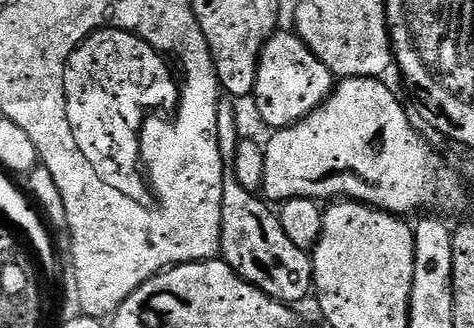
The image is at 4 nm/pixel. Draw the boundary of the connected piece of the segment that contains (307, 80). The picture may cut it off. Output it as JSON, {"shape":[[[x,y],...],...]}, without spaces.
{"shape":[[[278,30],[267,41],[265,49],[261,51],[257,81],[253,87],[251,100],[252,103],[257,103],[257,112],[261,115],[262,122],[269,127],[269,130],[289,128],[292,124],[297,124],[303,118],[307,118],[307,114],[314,112],[332,94],[334,87],[334,69],[323,66],[323,62],[319,62],[319,58],[315,58],[313,51],[302,42],[296,31],[284,32],[284,30]]]}

